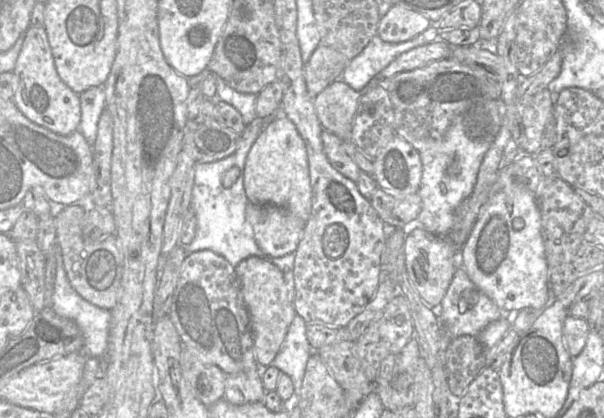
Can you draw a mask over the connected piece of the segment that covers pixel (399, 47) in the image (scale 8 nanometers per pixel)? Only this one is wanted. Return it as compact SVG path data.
M431 24L421 34L401 43L385 42L376 34L357 56L348 61L341 80L359 92L397 56L438 40L440 32L435 24Z

